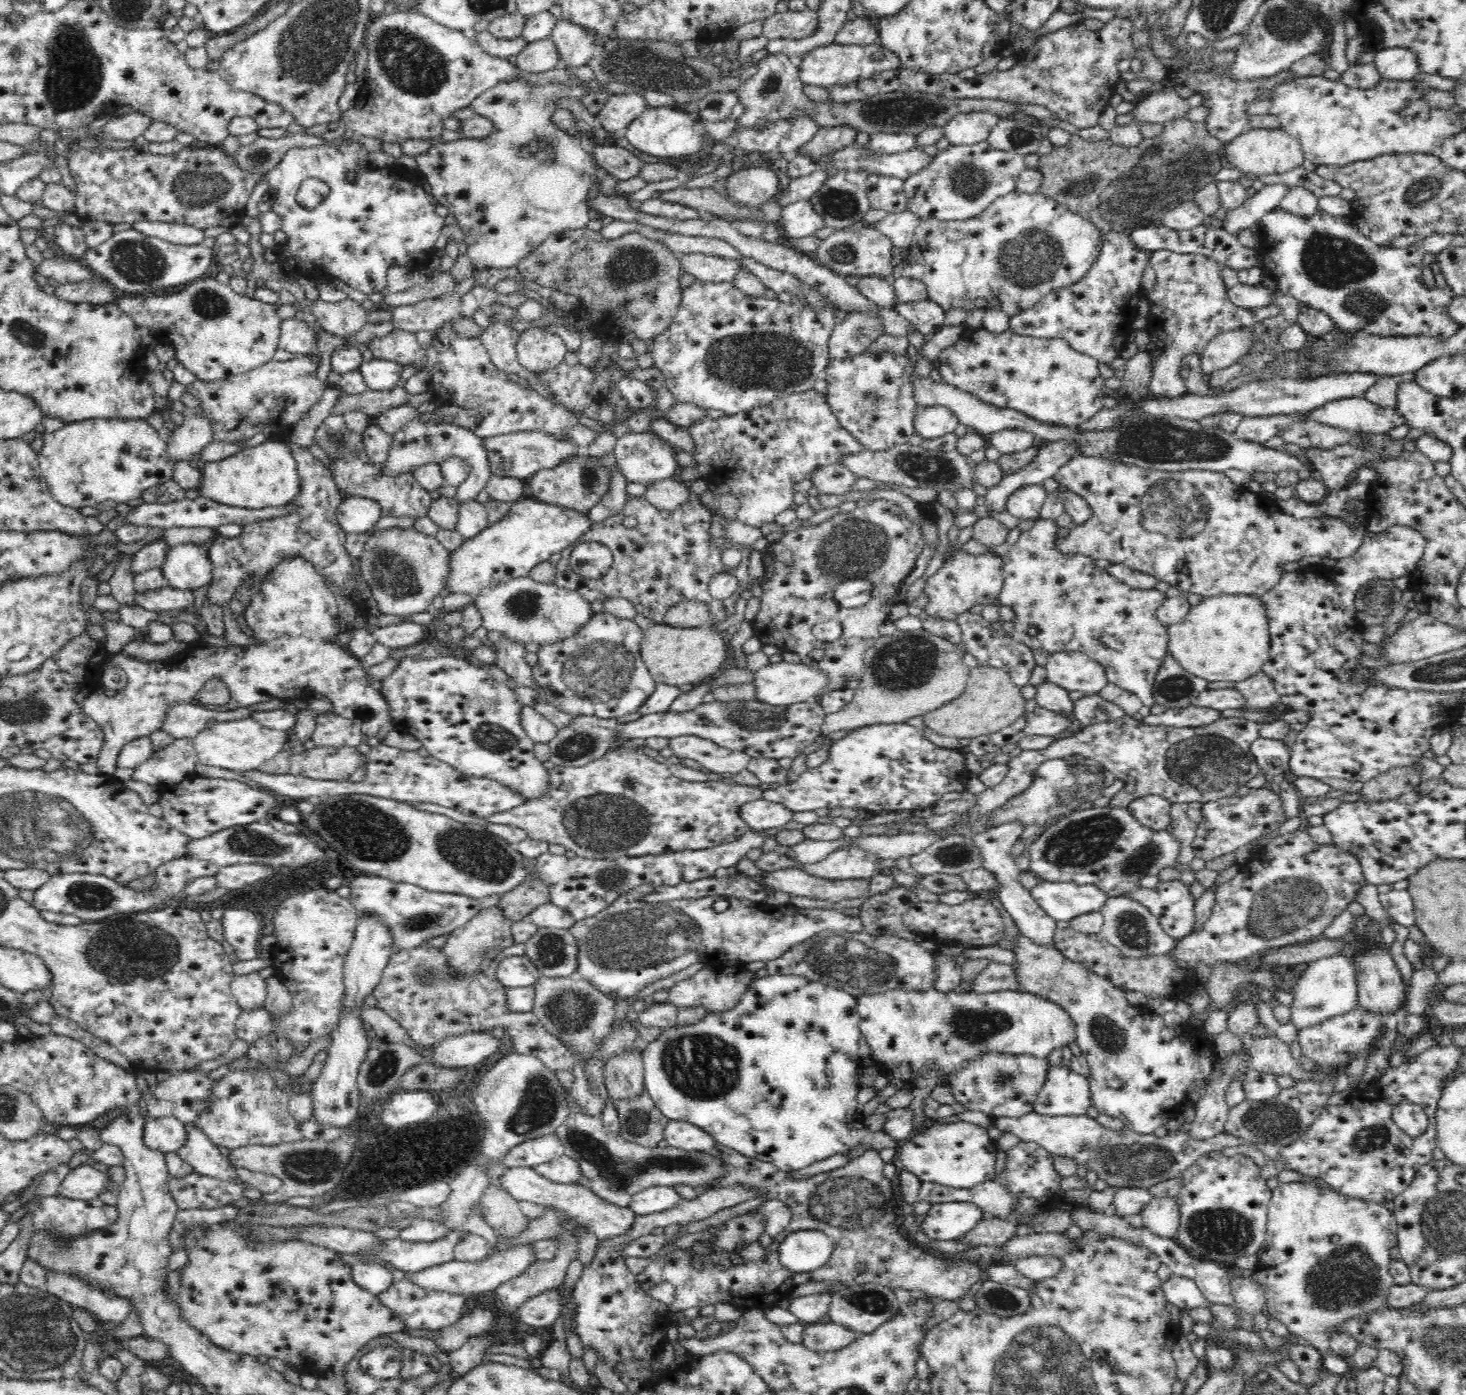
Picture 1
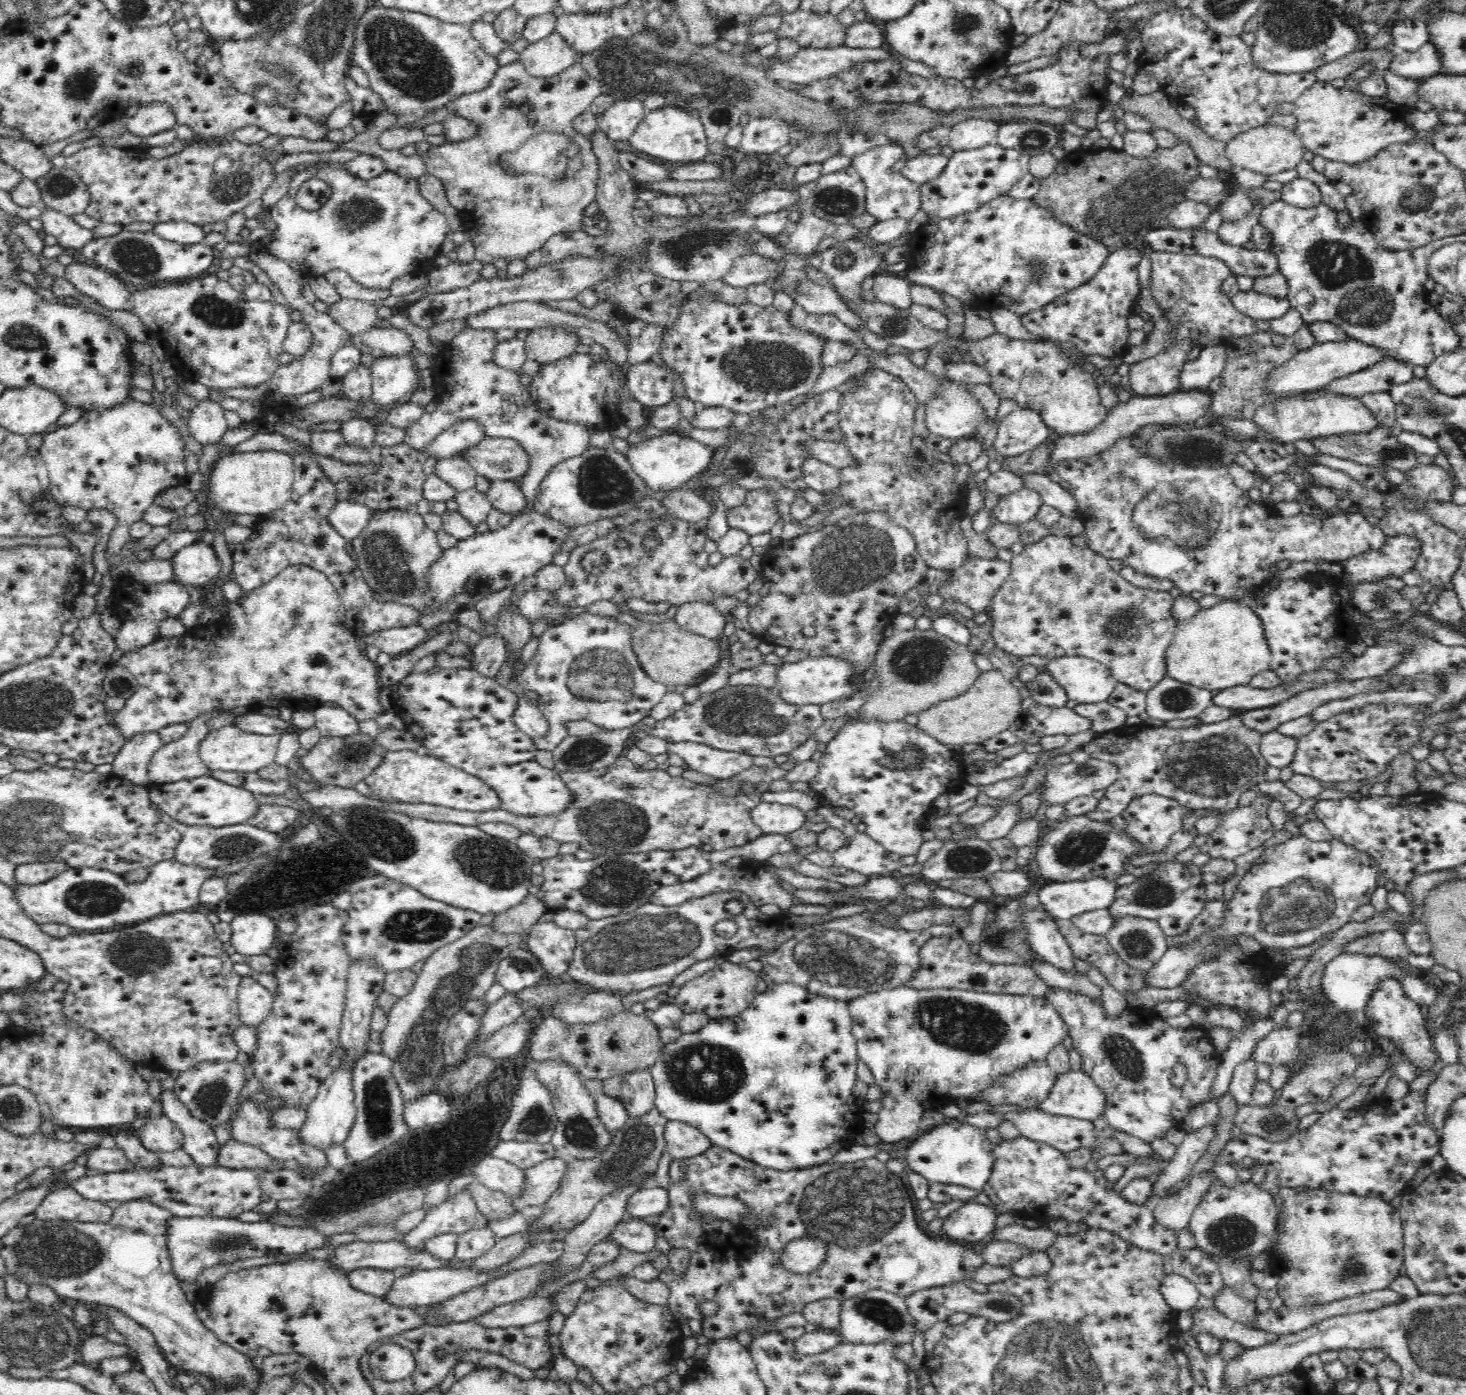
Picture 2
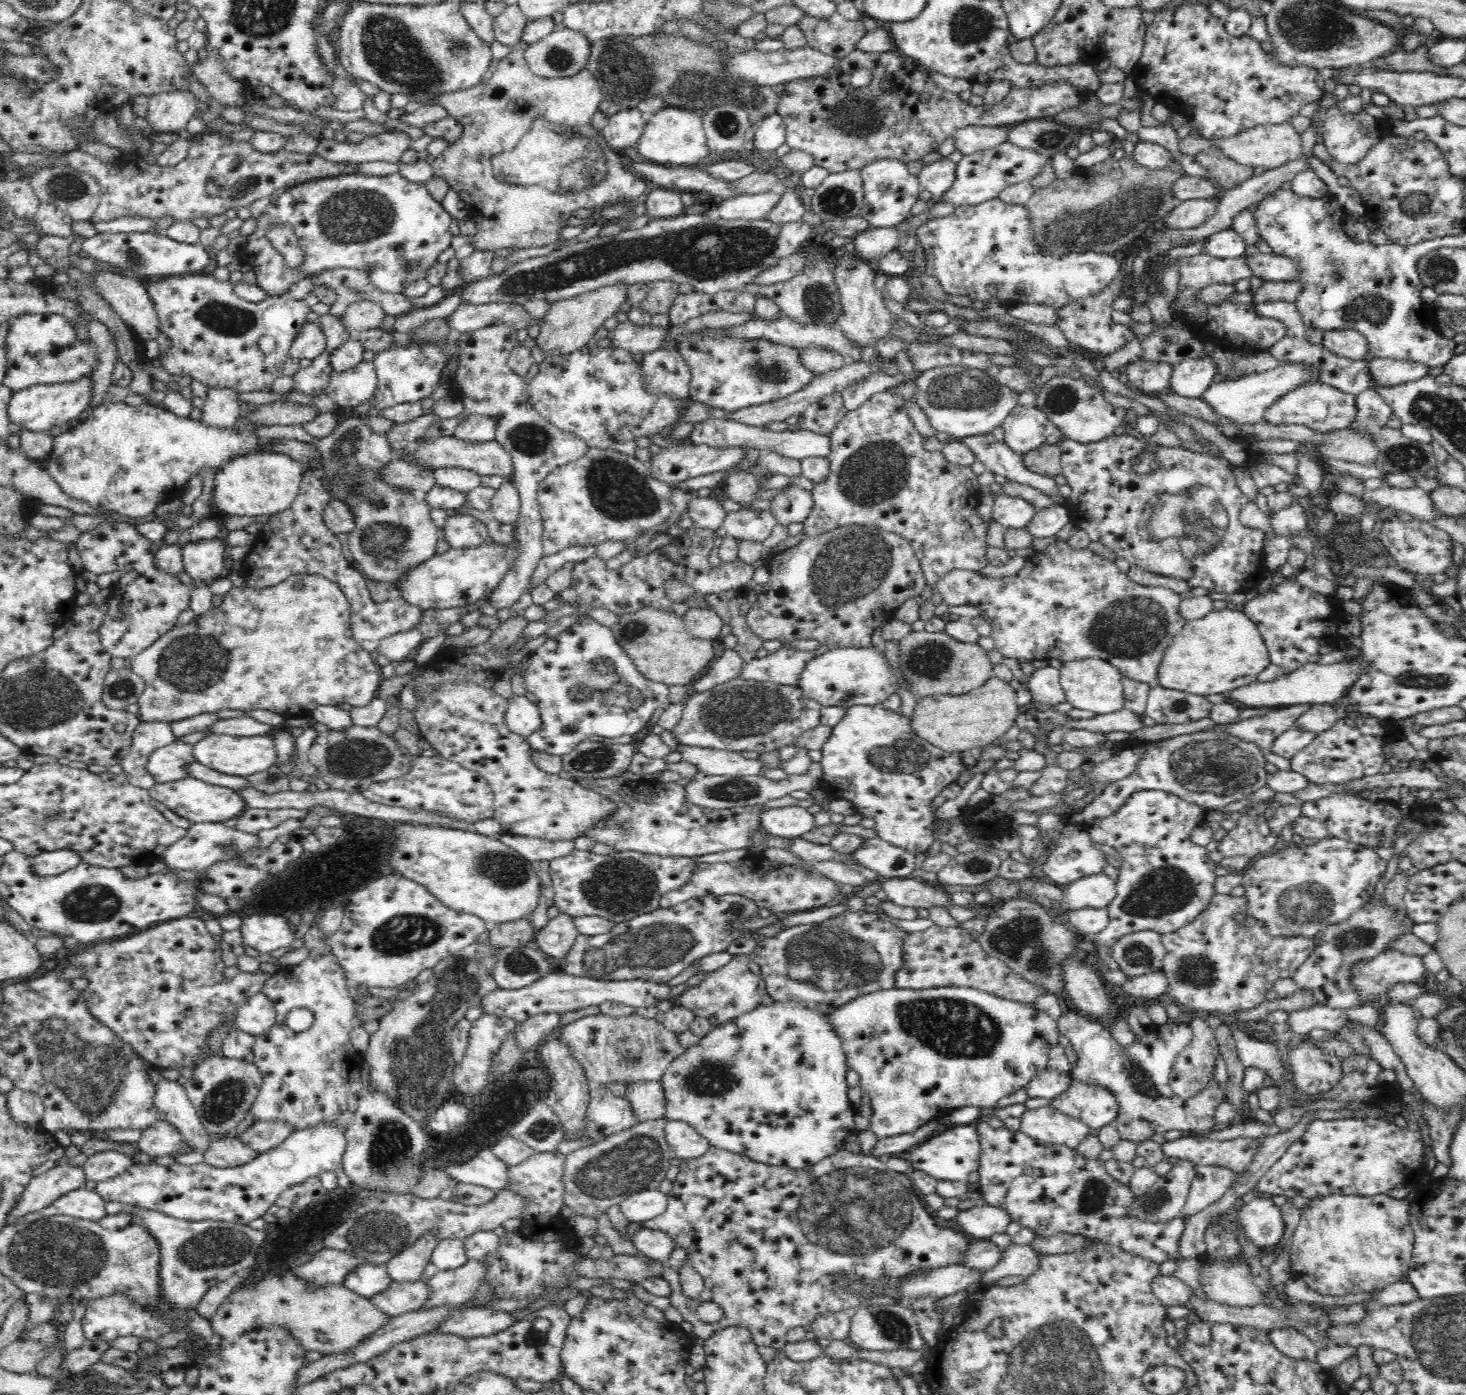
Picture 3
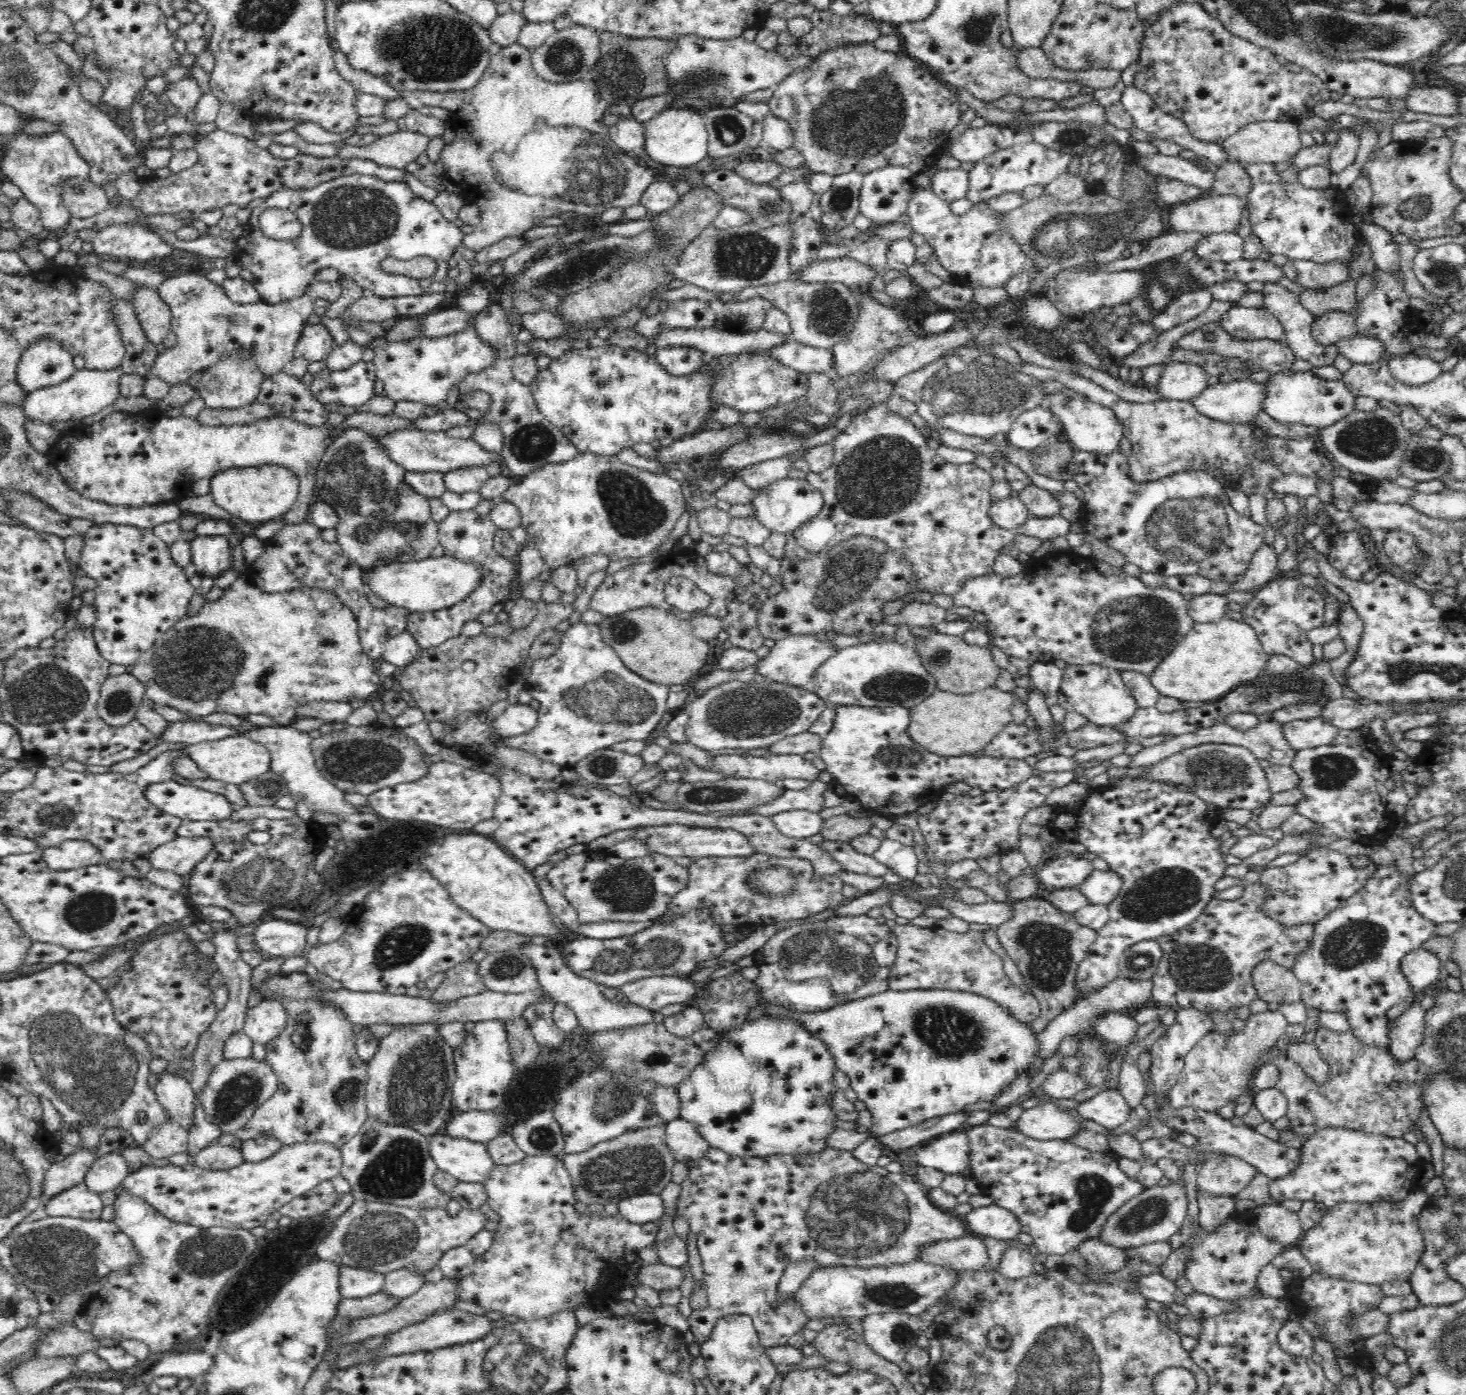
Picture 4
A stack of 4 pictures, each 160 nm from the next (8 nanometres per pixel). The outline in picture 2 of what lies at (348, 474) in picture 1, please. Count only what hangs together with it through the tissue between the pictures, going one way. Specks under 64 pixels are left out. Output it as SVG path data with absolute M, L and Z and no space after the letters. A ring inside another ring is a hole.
M322 431L314 432L311 434L311 443L309 445L316 455L324 457L326 459L332 459L334 461L340 461L344 465L350 467L374 467L374 472L372 474L366 474L362 478L344 478L340 480L338 484L335 484L337 498L339 502L351 501L351 502L360 502L372 508L374 512L386 513L387 511L396 510L396 512L416 512L417 504L420 500L423 499L423 486L430 474L434 472L434 466L437 462L436 458L426 455L422 451L412 449L409 445L401 443L400 445L394 447L380 447L378 444L372 444L372 446L362 446L358 448L349 444L344 436L342 431Z

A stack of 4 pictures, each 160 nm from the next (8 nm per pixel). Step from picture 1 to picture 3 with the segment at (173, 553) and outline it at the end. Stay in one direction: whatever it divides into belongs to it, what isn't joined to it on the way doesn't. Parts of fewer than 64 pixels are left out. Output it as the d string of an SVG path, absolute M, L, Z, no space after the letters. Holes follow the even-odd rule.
M220 539L188 543L181 548L184 573L199 582L213 582L228 570L228 547Z

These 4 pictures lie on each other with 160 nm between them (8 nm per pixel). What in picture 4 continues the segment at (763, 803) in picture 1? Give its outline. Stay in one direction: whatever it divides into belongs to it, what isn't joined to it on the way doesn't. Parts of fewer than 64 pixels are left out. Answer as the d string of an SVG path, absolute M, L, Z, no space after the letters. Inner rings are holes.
M789 810L773 814L771 819L777 831L792 838L808 838L819 833L824 819L817 812L809 810Z

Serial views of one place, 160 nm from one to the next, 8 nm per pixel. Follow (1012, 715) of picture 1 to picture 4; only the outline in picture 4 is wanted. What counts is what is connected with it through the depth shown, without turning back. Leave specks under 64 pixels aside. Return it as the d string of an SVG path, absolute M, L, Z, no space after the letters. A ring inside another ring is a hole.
M996 685L970 694L954 694L935 690L920 704L911 706L908 734L928 751L949 757L974 755L982 750L1008 724L1013 722L1012 706L1016 702L1013 691L1004 692Z

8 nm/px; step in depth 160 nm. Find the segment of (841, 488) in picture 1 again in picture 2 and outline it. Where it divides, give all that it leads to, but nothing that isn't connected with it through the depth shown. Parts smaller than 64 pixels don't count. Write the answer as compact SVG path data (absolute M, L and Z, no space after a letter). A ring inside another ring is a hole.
M816 458L803 465L802 477L807 487L823 494L836 491L843 484L840 470Z

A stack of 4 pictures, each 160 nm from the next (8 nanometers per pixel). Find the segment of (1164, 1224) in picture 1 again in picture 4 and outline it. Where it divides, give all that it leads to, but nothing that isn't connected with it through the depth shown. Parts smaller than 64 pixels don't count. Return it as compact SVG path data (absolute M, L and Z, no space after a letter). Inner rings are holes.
M1234 1155L1205 1162L1197 1172L1196 1186L1200 1195L1230 1198L1238 1194L1257 1169Z

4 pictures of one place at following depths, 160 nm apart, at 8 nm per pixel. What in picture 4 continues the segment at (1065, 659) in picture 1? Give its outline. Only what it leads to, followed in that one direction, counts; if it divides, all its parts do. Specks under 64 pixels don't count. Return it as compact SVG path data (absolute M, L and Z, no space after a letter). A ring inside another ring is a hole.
M1092 663L1069 665L1063 670L1063 680L1057 702L1067 711L1074 711L1098 726L1116 726L1126 722L1139 707L1118 669Z

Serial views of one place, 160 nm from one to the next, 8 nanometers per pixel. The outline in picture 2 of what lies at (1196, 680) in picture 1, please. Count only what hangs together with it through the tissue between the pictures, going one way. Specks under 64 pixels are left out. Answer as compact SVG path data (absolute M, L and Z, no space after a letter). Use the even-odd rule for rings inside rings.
M1168 674L1146 692L1146 711L1163 722L1200 716L1211 705L1212 691Z

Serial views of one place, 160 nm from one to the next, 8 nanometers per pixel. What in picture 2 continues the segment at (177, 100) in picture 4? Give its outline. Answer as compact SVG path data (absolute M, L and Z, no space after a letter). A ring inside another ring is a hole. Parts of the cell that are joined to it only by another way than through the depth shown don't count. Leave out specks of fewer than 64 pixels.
M162 103L140 106L134 116L125 119L125 130L144 139L175 126L172 111Z

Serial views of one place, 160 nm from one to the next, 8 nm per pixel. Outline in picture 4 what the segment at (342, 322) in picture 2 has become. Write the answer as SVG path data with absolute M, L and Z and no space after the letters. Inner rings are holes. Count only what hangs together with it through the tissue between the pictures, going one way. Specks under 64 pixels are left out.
M371 293L352 302L348 309L351 318L359 322L383 323L398 317L392 297L378 297Z

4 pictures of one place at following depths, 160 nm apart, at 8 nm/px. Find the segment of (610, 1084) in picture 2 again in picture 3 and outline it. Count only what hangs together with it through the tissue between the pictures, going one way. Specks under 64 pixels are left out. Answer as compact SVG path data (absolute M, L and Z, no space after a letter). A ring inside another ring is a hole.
M644 1079L629 1082L623 1097L632 1109L636 1123L664 1117L665 1098L659 1080Z

